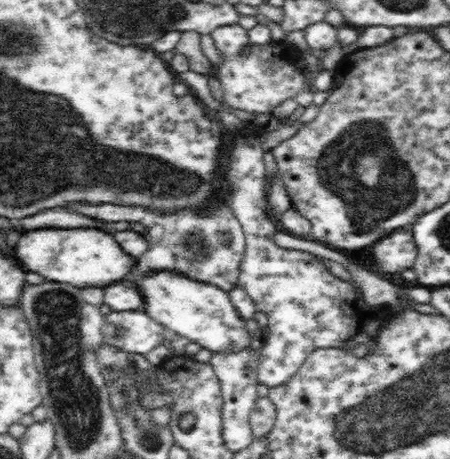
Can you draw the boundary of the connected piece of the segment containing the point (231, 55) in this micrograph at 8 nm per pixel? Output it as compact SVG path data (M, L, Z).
M228 25L221 26L212 31L212 40L214 40L214 46L218 49L218 52L222 54L222 60L226 60L224 67L218 69L218 81L222 85L224 103L232 107L232 109L241 109L248 113L258 115L258 113L272 113L280 103L284 103L286 99L292 99L296 97L300 91L304 88L304 67L300 67L302 63L300 61L294 61L290 63L288 59L282 59L282 57L276 57L274 49L280 49L280 47L270 47L270 45L256 45L252 43L252 51L250 55L240 55L240 49L244 45L248 45L249 38L246 29L243 29L240 25Z

